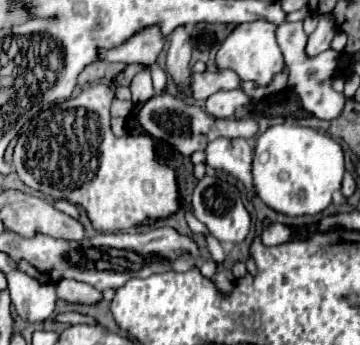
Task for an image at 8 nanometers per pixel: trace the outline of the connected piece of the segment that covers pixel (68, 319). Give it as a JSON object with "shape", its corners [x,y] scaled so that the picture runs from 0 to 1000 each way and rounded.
{"shape":[[[161,907],[161,913],[150,913],[150,930],[156,936],[189,936],[189,942],[200,942],[200,936],[256,936],[261,925],[256,919],[239,919],[239,913],[222,913],[222,907]]]}

